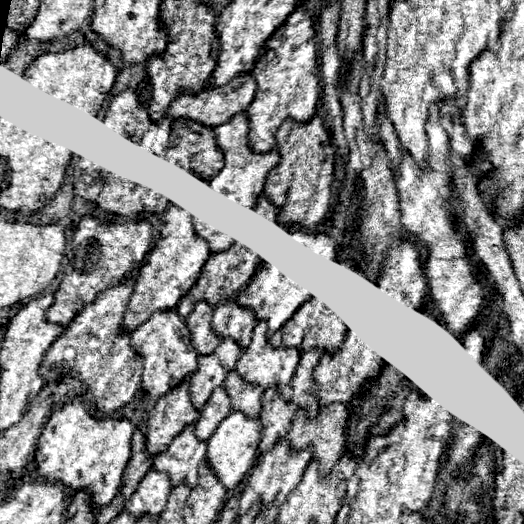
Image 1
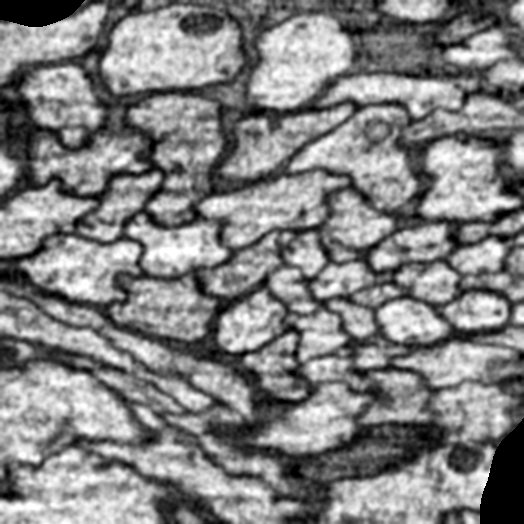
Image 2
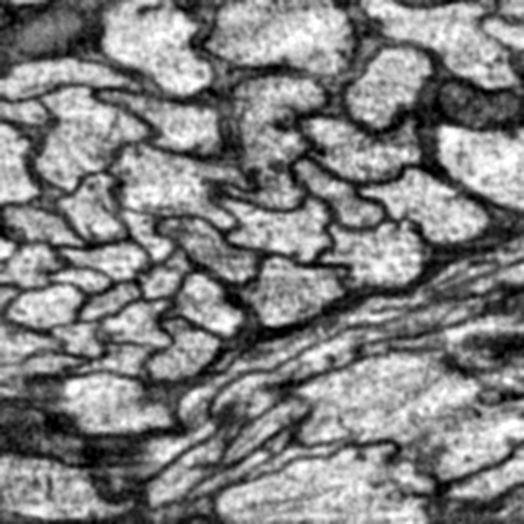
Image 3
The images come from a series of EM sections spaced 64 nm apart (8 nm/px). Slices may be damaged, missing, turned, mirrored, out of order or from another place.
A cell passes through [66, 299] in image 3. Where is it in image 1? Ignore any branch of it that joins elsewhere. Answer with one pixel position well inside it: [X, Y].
[231, 452]

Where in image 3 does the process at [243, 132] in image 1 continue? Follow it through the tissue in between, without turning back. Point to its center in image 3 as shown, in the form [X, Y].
[299, 234]

